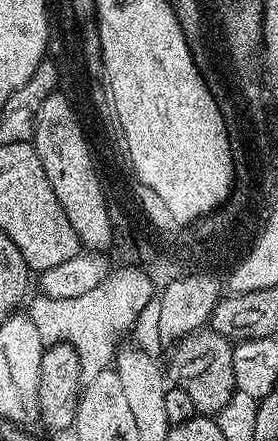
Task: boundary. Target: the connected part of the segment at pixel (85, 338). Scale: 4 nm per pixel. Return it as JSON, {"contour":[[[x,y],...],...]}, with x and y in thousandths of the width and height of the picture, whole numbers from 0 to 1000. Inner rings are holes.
{"contour":[[[460,603],[396,612],[353,649],[291,673],[173,676],[144,667],[97,698],[158,780],[252,776],[288,785],[302,848],[338,853],[403,834],[428,794],[424,769],[482,748],[500,710],[558,673],[558,642],[525,612],[511,603]]]}

